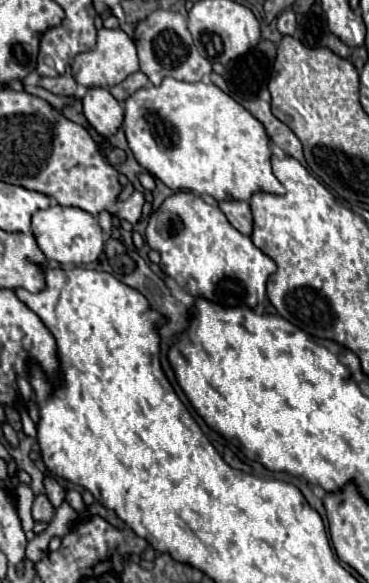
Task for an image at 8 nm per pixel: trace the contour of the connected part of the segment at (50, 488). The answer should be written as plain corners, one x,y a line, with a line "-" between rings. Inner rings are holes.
45,478
45,494
49,496
49,500
51,500
51,504
55,506
55,508
59,508
61,504
63,504
63,500
65,500
65,490
57,484
57,480
53,480
53,478

